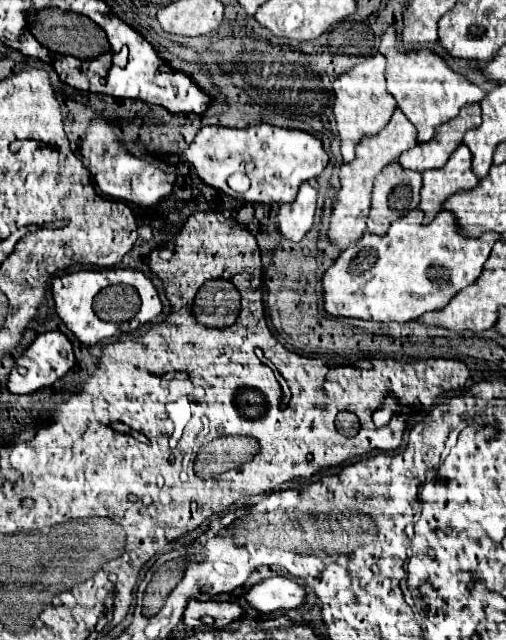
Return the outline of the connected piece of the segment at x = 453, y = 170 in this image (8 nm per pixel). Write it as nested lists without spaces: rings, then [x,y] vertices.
[[[459,145],[443,167],[423,173],[419,209],[425,211],[425,219],[431,221],[451,195],[463,189],[473,189],[477,183],[479,179],[471,169],[471,151],[467,145]]]

